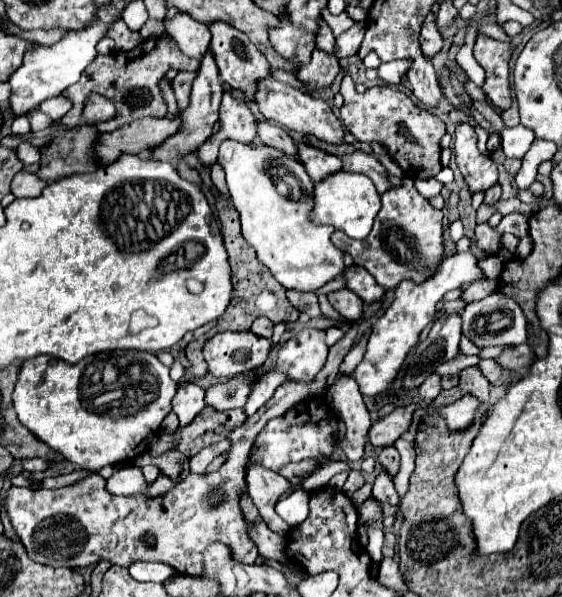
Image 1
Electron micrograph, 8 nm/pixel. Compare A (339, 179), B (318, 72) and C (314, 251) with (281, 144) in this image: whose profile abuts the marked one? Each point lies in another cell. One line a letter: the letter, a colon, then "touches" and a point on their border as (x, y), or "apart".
A: apart
B: apart
C: touches (276, 148)

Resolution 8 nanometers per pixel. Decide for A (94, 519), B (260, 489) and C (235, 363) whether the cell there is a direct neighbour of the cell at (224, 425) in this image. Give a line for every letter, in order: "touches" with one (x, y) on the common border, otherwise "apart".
A: touches (235, 427)
B: apart
C: apart

